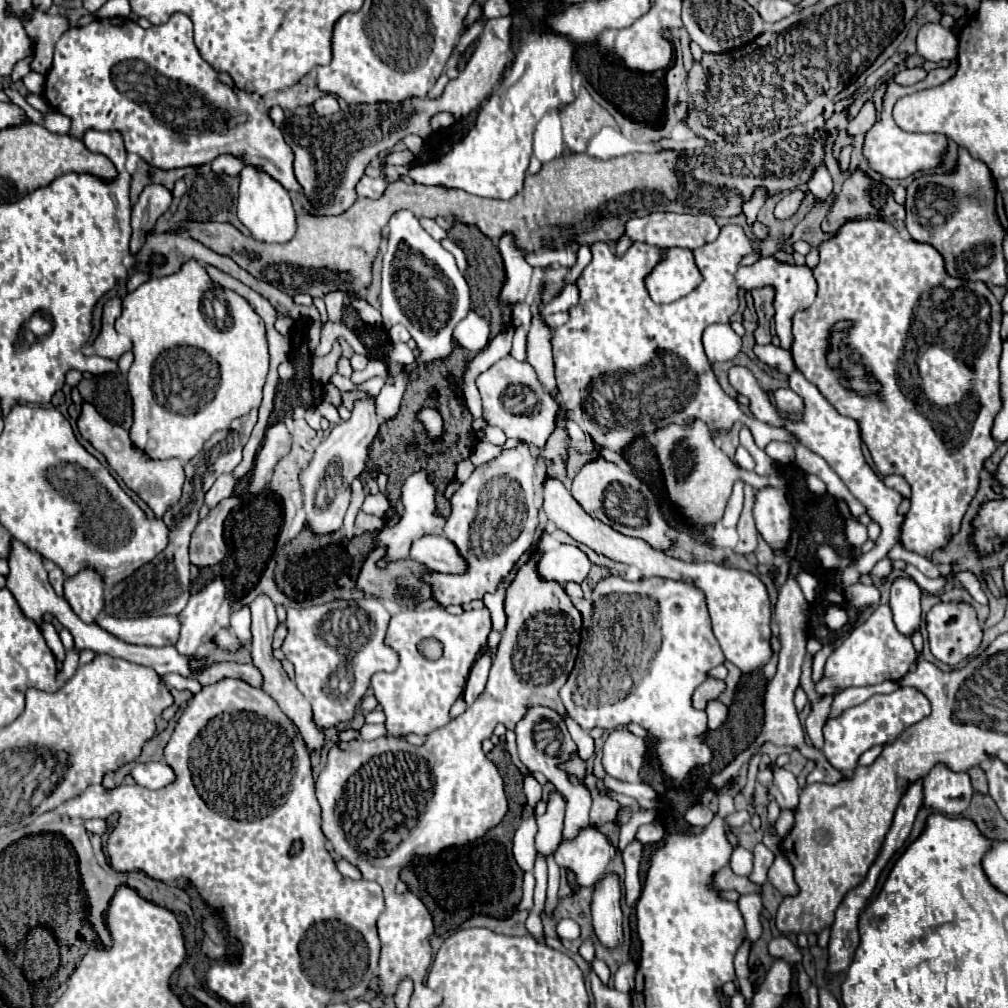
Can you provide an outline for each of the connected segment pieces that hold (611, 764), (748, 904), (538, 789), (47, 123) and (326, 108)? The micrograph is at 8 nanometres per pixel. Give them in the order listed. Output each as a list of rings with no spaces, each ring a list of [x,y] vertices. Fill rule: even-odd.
[[[626,728],[612,730],[604,744],[602,766],[608,776],[620,782],[638,782],[644,764],[646,744],[644,738],[630,734]]]
[[[746,894],[738,902],[744,918],[746,918],[746,932],[750,944],[754,944],[760,934],[762,934],[762,924],[760,924],[760,910],[762,910],[762,898],[758,894]]]
[[[524,778],[524,792],[528,796],[528,804],[534,808],[542,798],[542,786],[534,778]]]
[[[46,112],[42,114],[42,126],[48,128],[50,132],[68,132],[70,118],[62,118],[62,114],[56,112]]]
[[[330,94],[322,96],[320,100],[316,100],[316,102],[314,102],[314,108],[316,108],[316,112],[318,112],[320,116],[332,116],[334,112],[338,112],[338,110],[340,110],[340,108],[338,108],[336,98],[334,98],[334,96],[330,96]]]

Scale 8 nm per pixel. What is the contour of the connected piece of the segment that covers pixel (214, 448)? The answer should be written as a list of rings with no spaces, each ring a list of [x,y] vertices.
[[[252,410],[246,418],[238,418],[230,424],[228,430],[222,430],[214,434],[206,446],[200,450],[196,458],[192,458],[184,470],[186,470],[186,482],[182,490],[180,502],[166,512],[164,522],[168,526],[168,546],[148,564],[140,566],[132,576],[124,578],[122,582],[114,584],[104,594],[104,612],[116,618],[140,618],[140,616],[162,616],[162,614],[180,614],[186,606],[186,600],[190,598],[190,558],[188,558],[188,544],[190,536],[198,524],[198,510],[204,506],[204,494],[212,488],[216,478],[224,472],[232,472],[242,462],[242,448],[250,438],[252,428],[256,426],[258,410]]]

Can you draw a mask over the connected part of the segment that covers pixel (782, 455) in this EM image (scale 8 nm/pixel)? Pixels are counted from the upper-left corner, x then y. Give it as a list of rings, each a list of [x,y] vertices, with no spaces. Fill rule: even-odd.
[[[770,442],[764,450],[766,450],[766,454],[770,458],[774,458],[780,464],[794,460],[794,448],[790,444],[786,444],[786,442]]]

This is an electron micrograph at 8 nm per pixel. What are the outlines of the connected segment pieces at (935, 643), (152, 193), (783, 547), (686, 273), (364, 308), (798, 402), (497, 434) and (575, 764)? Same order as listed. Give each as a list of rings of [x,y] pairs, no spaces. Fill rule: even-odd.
[[[936,604],[926,616],[926,628],[930,636],[932,654],[950,666],[956,666],[964,658],[968,658],[980,646],[982,640],[982,626],[978,624],[976,614],[968,604]]]
[[[152,184],[144,188],[140,194],[136,206],[132,208],[132,240],[130,240],[130,252],[138,254],[138,250],[146,242],[146,234],[154,230],[156,220],[170,208],[172,194],[158,184]]]
[[[764,488],[756,492],[756,502],[754,502],[756,528],[778,558],[784,558],[788,554],[790,514],[792,508],[786,490]]]
[[[664,250],[664,260],[654,268],[646,280],[646,288],[654,302],[674,302],[694,290],[702,276],[690,258],[690,250]]]
[[[350,300],[348,304],[350,304],[352,308],[356,308],[356,310],[358,310],[358,314],[360,314],[360,320],[362,320],[362,322],[366,322],[366,324],[370,324],[370,326],[380,326],[380,324],[382,324],[380,312],[378,312],[378,310],[374,310],[366,300]]]
[[[778,388],[776,390],[776,410],[780,414],[800,416],[804,410],[804,400],[796,392],[792,392],[790,388]]]
[[[486,424],[482,432],[484,432],[484,440],[486,440],[486,442],[490,442],[490,444],[496,444],[496,446],[500,446],[500,448],[504,446],[504,442],[506,442],[506,434],[504,434],[500,428]]]
[[[574,754],[574,758],[570,758],[570,762],[566,762],[566,772],[578,776],[580,780],[584,778],[584,770],[586,770],[586,762],[578,754]]]

